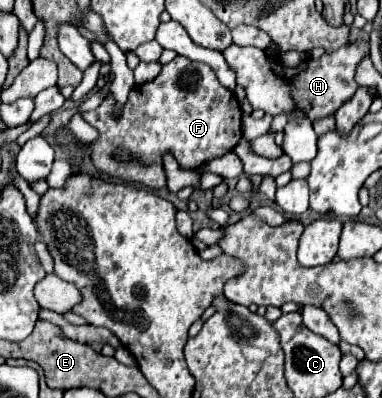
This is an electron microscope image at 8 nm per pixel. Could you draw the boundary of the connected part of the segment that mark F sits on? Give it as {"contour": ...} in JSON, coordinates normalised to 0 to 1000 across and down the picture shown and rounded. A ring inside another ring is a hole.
{"contour":[[[458,141],[442,161],[432,161],[421,186],[401,206],[385,206],[374,216],[353,216],[338,236],[338,251],[322,271],[317,296],[296,296],[296,271],[301,271],[301,251],[291,236],[280,236],[280,246],[264,256],[264,266],[254,276],[217,286],[217,296],[238,317],[249,317],[264,337],[259,352],[238,362],[243,412],[264,437],[353,452],[353,457],[369,457],[369,462],[395,467],[395,472],[427,472],[432,467],[432,427],[427,427],[427,407],[421,407],[421,392],[432,377],[463,397],[474,422],[510,427],[526,412],[594,387],[631,352],[631,291],[636,286],[631,286],[631,271],[626,271],[615,236],[599,231],[589,216],[579,216],[563,181],[542,161],[500,156],[479,141]],[[312,367],[338,372],[353,387],[353,397],[332,412],[306,407],[291,382],[296,382],[296,372],[312,372]]]}

